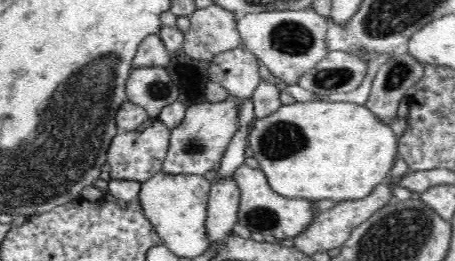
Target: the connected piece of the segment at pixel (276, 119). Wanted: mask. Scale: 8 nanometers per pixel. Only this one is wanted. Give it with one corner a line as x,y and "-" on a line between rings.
306,101
287,106
251,124
249,150
255,152
255,160
263,166
263,177
269,187
281,196
292,199
357,200
365,197
377,184
390,183
392,164
397,158
398,138
395,125
387,125
375,118
364,106
353,102

